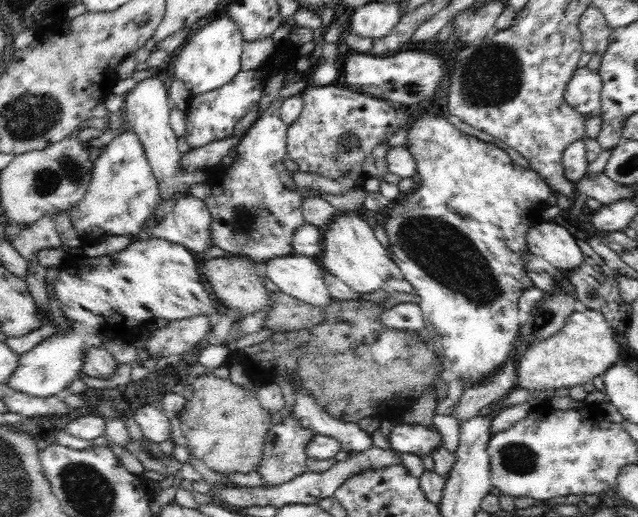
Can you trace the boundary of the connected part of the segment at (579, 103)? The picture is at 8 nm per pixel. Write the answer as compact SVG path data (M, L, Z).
M579 68L567 84L565 102L579 114L589 115L600 109L602 81L598 72Z

